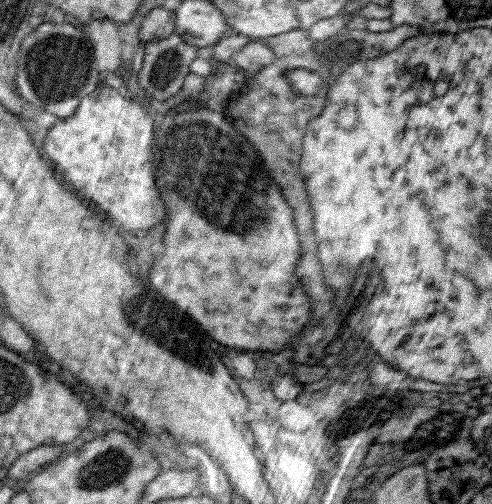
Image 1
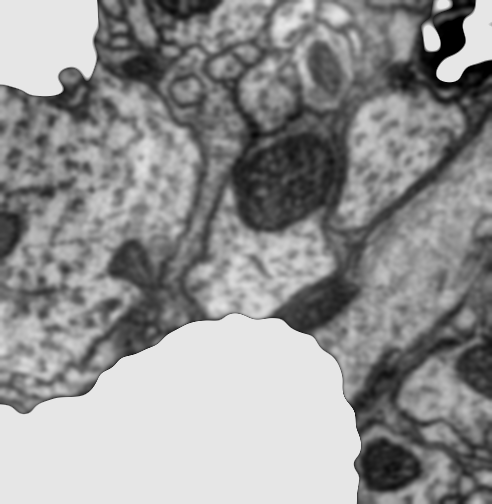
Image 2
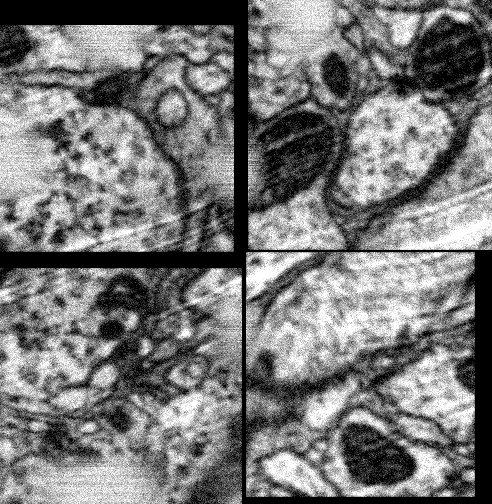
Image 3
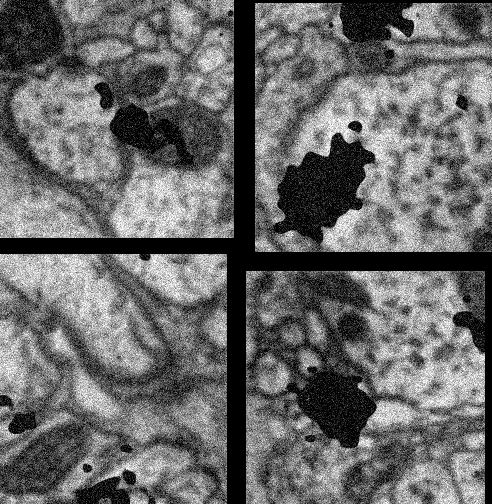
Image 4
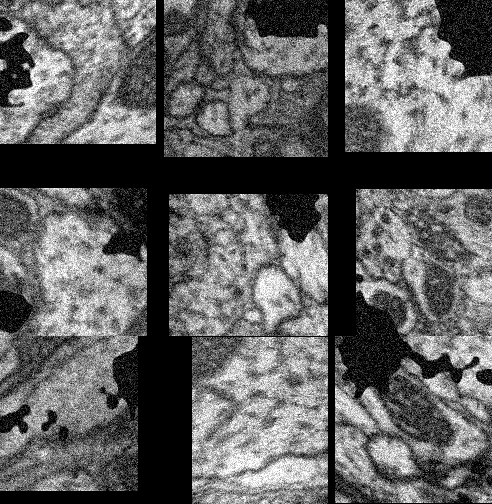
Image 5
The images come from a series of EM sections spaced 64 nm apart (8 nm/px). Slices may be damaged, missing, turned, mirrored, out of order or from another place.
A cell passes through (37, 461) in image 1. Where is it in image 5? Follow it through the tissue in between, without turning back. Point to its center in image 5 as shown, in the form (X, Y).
(438, 383)

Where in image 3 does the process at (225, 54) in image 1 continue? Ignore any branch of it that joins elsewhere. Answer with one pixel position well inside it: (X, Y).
(253, 39)

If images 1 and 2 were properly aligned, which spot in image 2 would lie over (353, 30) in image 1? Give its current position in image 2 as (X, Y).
(143, 49)

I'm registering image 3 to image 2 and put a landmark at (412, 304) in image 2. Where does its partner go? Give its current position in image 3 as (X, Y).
(407, 306)

